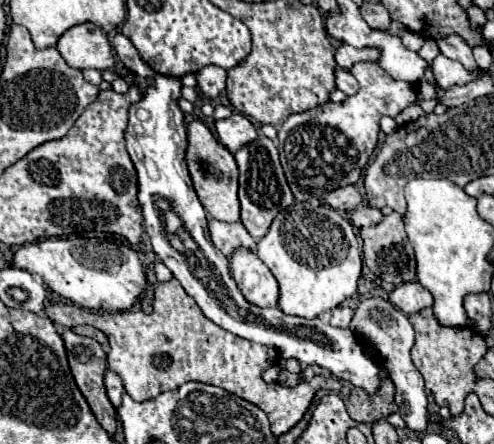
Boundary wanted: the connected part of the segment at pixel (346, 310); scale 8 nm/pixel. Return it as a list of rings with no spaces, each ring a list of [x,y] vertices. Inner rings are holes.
[[[340,305],[340,307],[336,307],[336,309],[332,311],[330,325],[332,325],[332,327],[348,327],[352,315],[354,315],[354,311],[352,311],[348,305]]]

